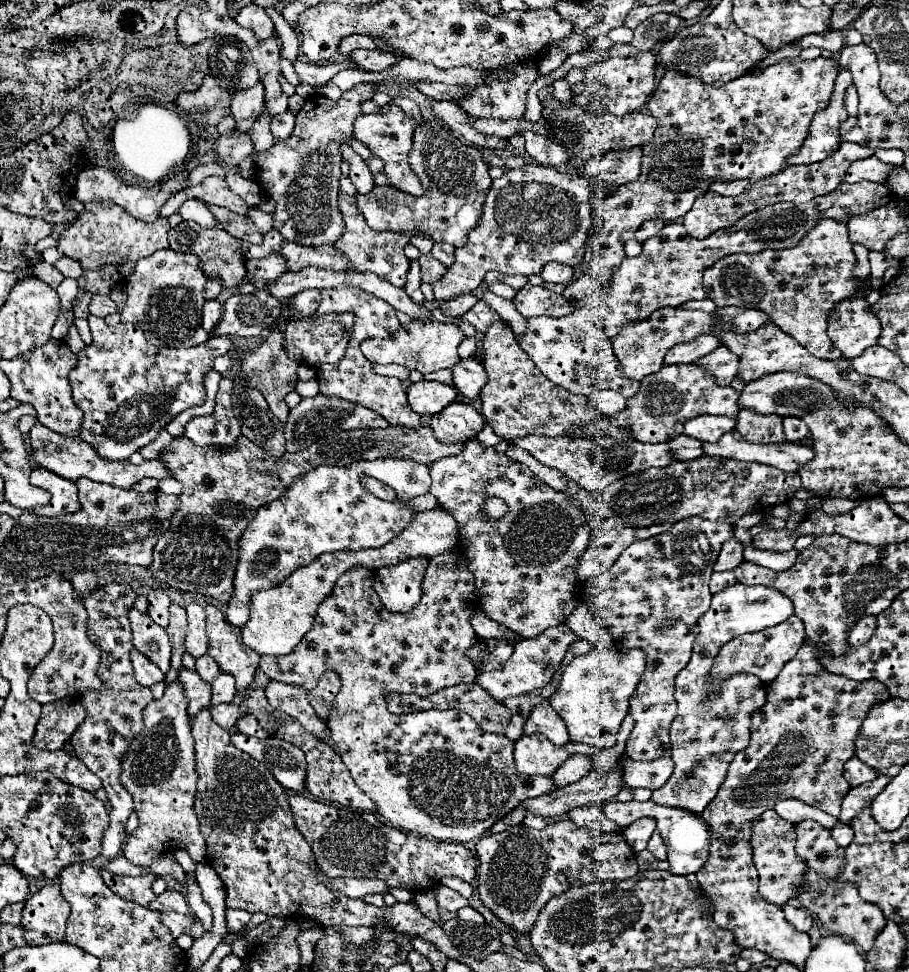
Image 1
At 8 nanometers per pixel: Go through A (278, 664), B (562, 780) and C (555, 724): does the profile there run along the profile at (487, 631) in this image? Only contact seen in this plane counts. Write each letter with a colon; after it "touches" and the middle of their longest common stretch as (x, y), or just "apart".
A: touches (470, 622)
B: apart
C: apart

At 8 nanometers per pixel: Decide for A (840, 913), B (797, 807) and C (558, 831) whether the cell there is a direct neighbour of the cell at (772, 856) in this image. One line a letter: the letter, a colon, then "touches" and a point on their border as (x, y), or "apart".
A: touches (803, 860)
B: touches (783, 818)
C: apart

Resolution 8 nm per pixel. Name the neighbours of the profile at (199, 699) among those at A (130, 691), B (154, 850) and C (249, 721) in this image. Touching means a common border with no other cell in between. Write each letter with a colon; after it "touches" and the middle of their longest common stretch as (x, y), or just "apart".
A: apart
B: touches (185, 696)
C: apart

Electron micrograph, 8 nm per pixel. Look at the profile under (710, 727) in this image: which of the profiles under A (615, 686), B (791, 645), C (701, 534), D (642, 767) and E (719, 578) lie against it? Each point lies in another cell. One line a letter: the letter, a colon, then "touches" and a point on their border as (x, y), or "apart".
A: apart
B: touches (731, 675)
C: touches (679, 672)
D: touches (669, 777)
E: touches (725, 587)

